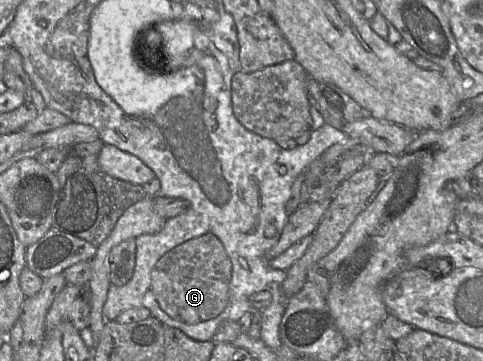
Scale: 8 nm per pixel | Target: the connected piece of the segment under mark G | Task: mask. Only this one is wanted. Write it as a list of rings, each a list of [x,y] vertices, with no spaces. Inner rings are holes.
[[[207,233],[166,252],[151,271],[150,289],[160,308],[171,318],[187,324],[213,319],[229,302],[232,265],[221,241]]]

